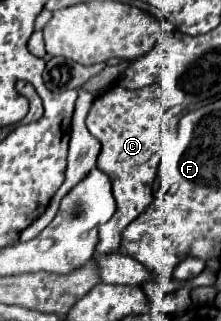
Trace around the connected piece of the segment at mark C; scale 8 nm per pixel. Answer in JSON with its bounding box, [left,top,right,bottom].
[86,86,160,254]

